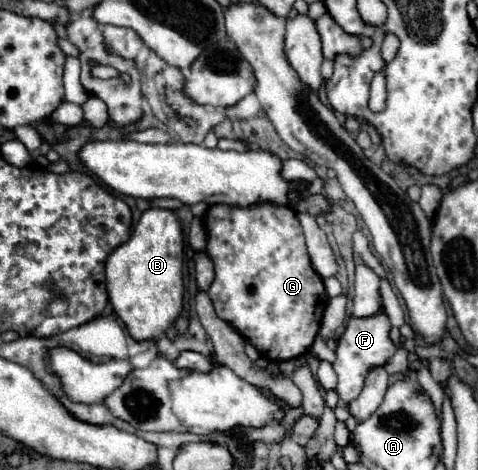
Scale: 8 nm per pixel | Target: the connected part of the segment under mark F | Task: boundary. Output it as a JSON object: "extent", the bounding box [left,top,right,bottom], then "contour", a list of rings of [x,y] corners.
{"extent":[334,309,396,403],"contour":[[[380,309],[380,313],[374,313],[372,317],[362,317],[362,319],[348,317],[346,329],[338,339],[336,361],[334,361],[334,371],[338,375],[336,391],[338,391],[340,399],[344,399],[346,403],[350,403],[352,399],[356,399],[360,395],[368,371],[374,367],[386,365],[386,361],[396,353],[396,345],[390,339],[390,329],[392,329],[392,323],[384,309]]]}

